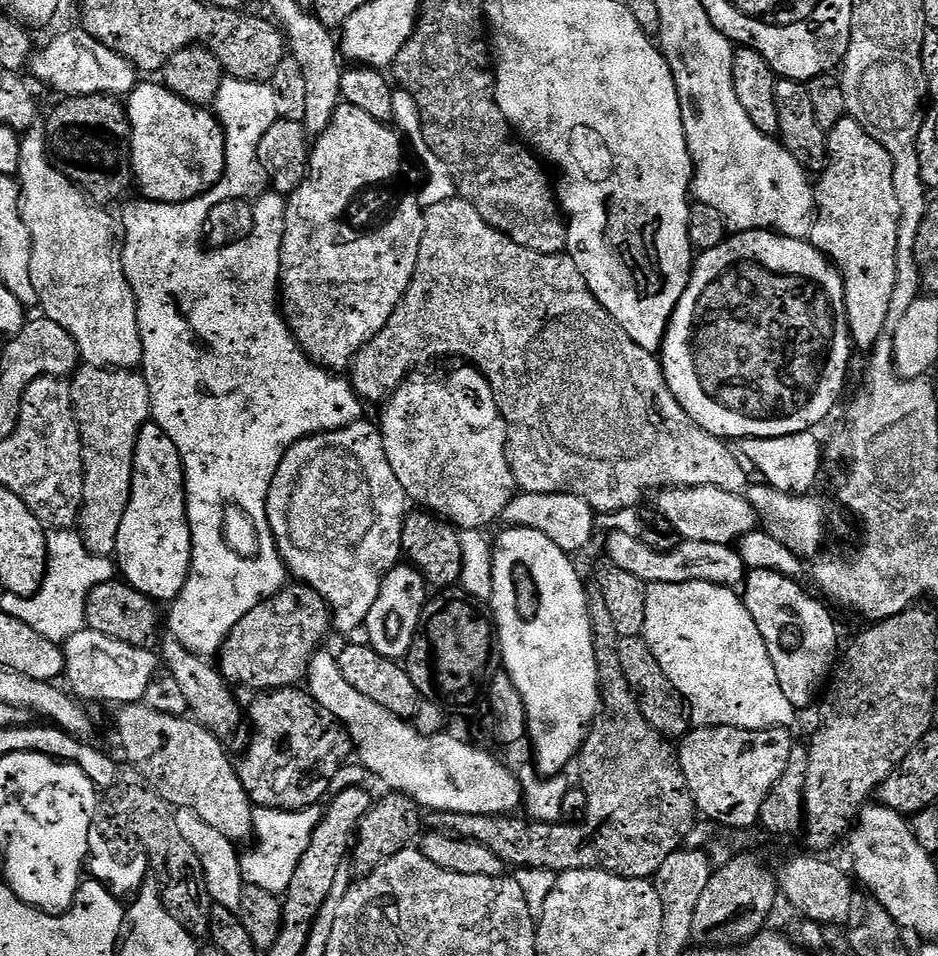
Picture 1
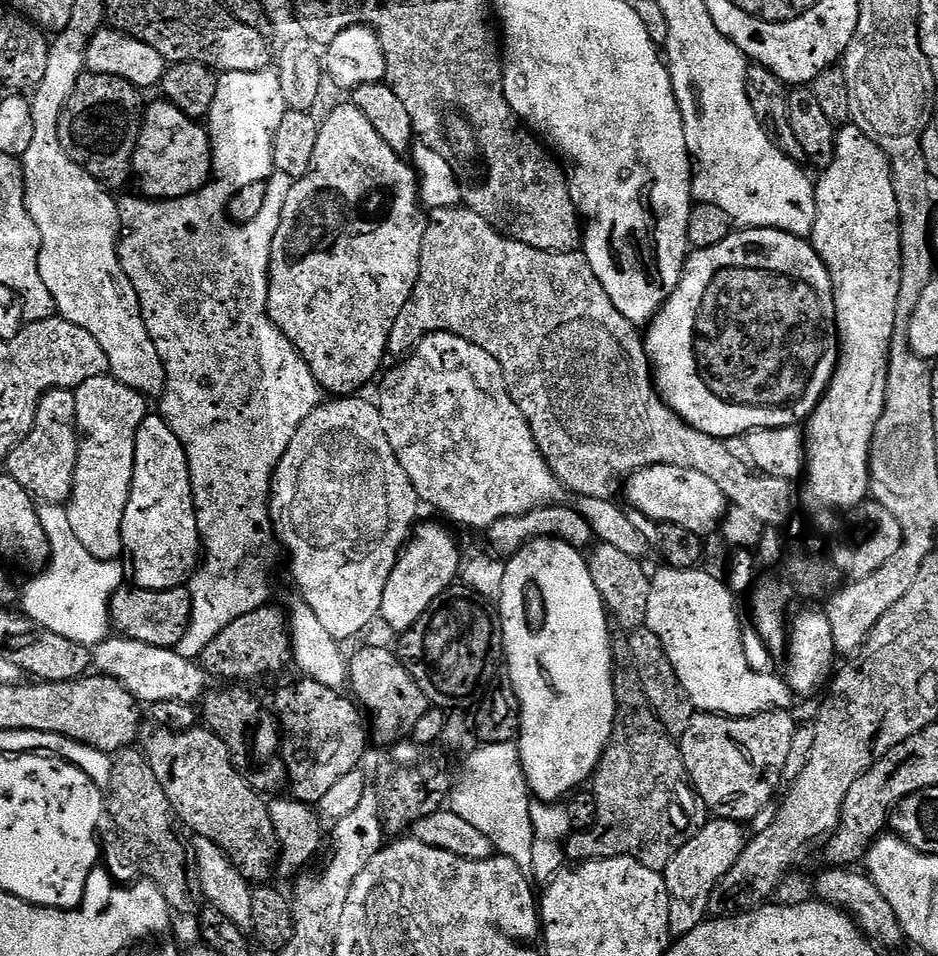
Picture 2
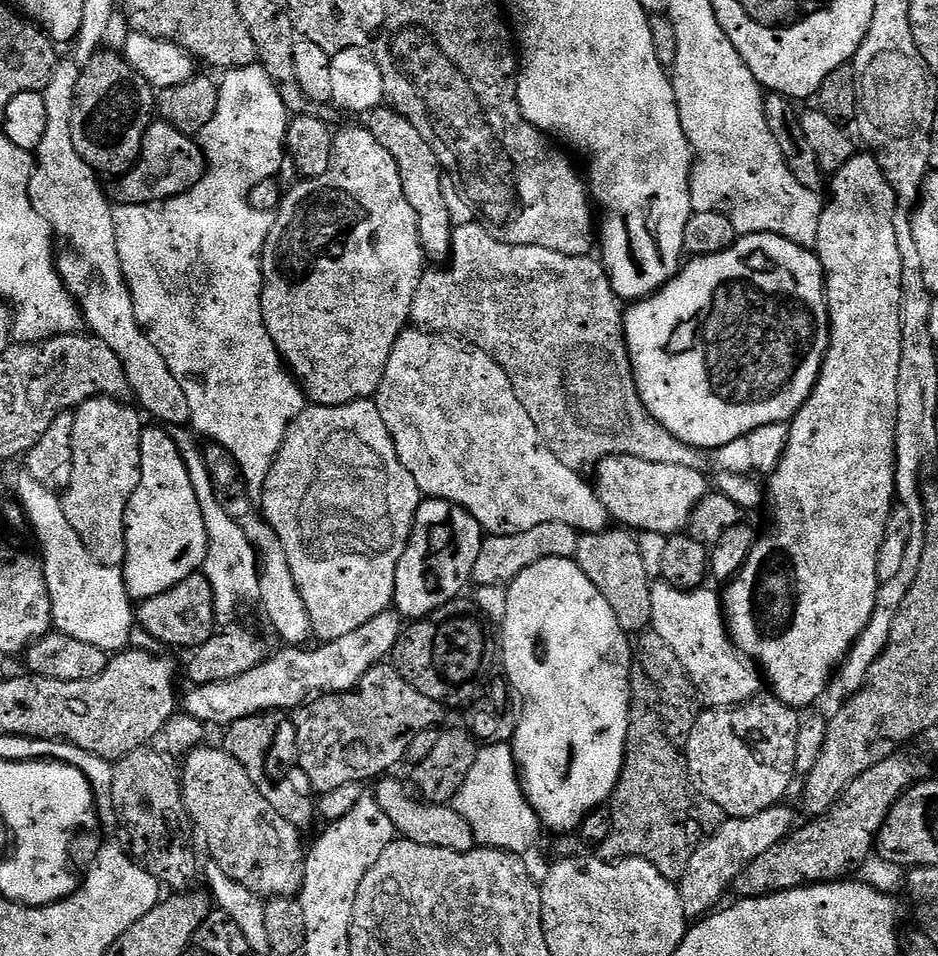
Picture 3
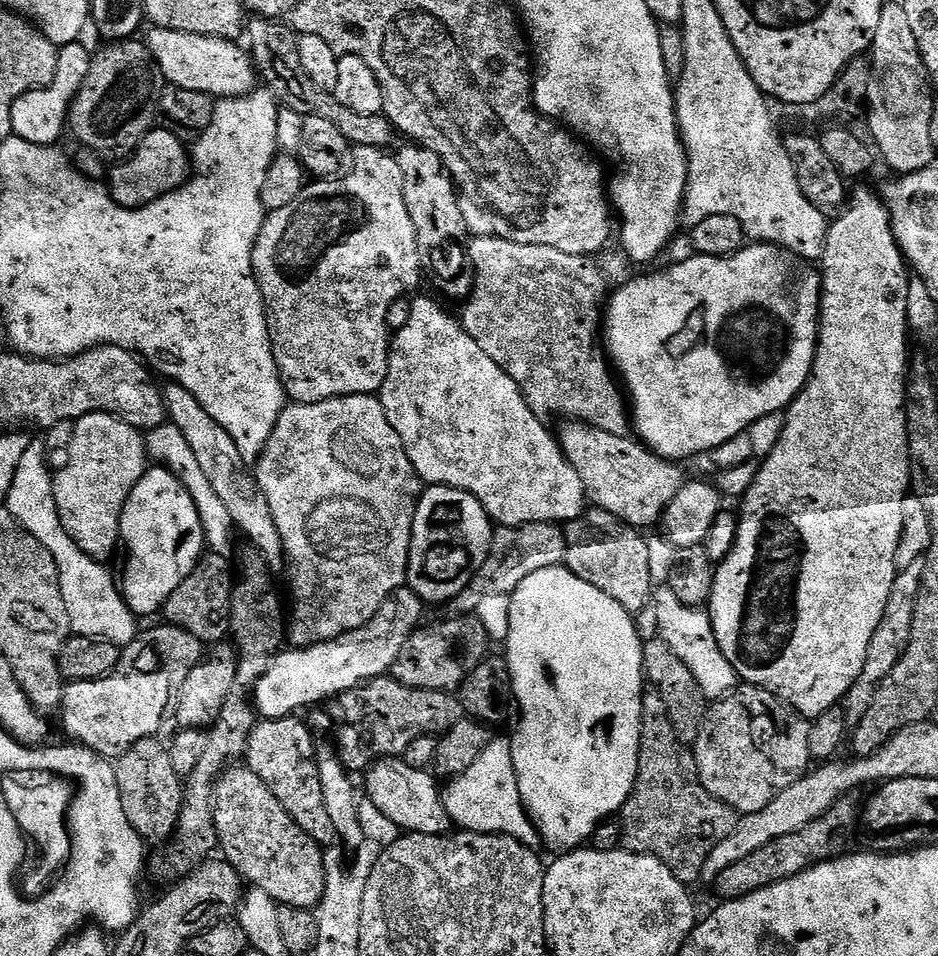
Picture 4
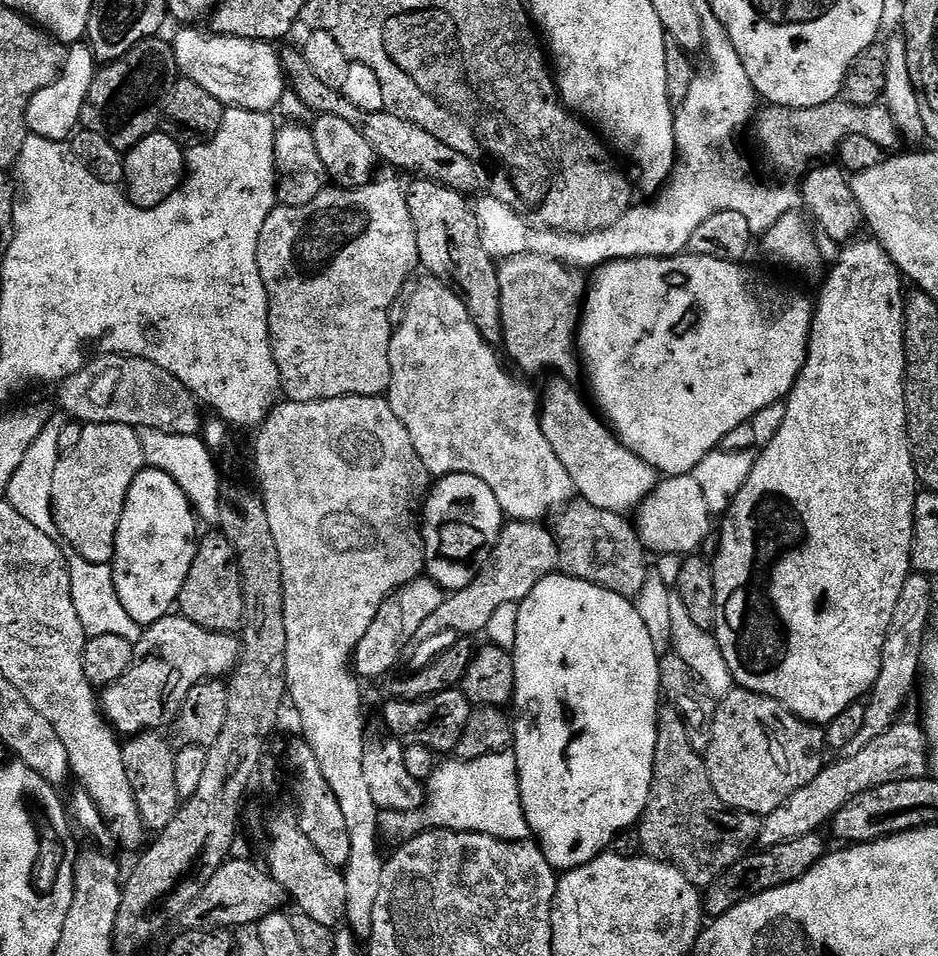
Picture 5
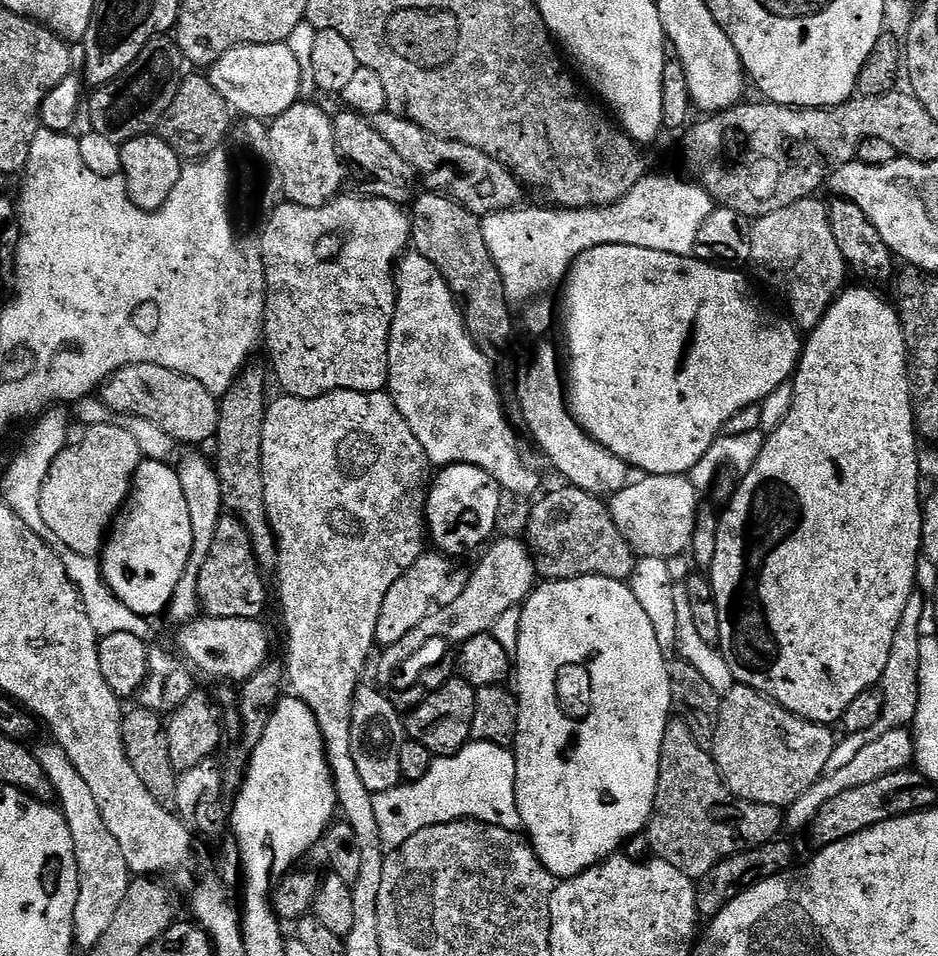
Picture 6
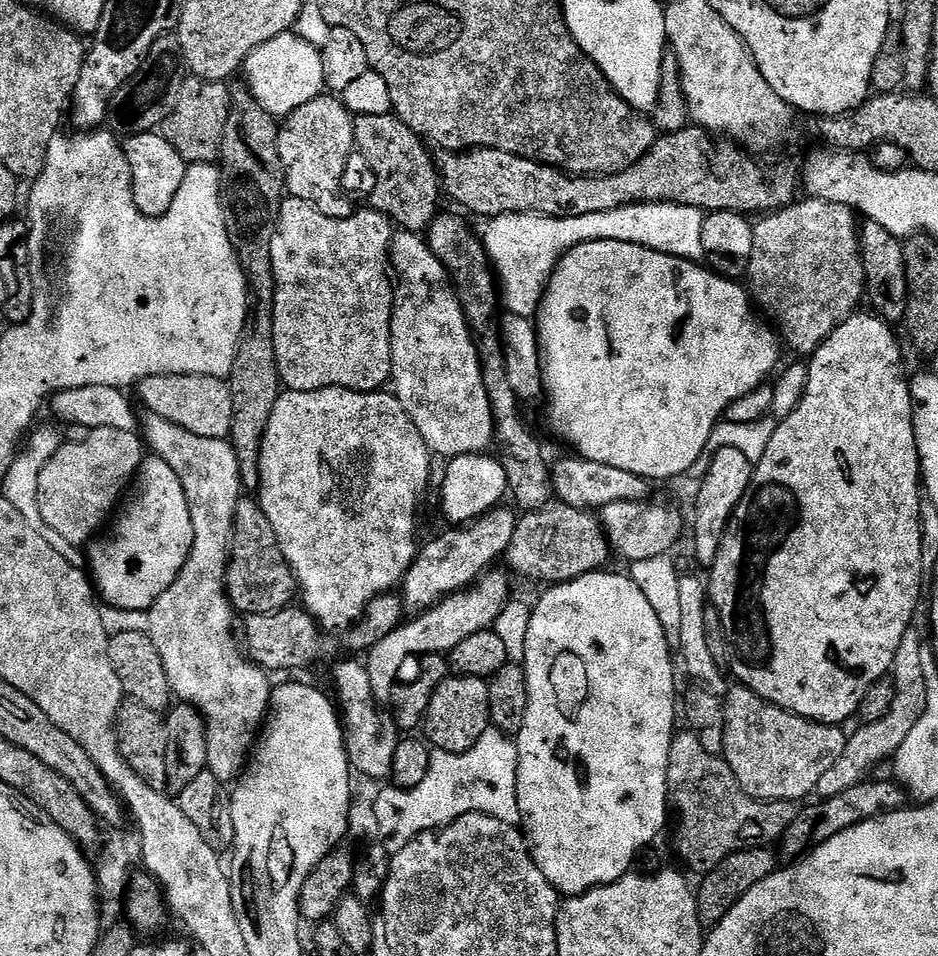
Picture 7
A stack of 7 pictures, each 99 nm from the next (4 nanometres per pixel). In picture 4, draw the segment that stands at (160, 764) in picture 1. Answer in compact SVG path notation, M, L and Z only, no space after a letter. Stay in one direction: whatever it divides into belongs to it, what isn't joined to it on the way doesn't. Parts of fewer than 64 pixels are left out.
M246 766L229 767L215 786L213 812L219 849L228 864L234 866L245 883L266 892L283 907L312 910L320 904L326 886L323 847L314 842L294 822L285 807L278 802L278 798L274 797L274 792L266 786L266 782L263 782L258 774L254 774Z

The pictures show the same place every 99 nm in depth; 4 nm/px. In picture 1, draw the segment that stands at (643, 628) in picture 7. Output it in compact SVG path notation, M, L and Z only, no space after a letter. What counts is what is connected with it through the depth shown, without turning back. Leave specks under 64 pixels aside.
M505 527L503 531L504 533L498 538L495 537L494 540L494 551L492 553L494 558L494 590L490 601L498 637L498 656L499 659L500 656L504 659L503 671L507 672L514 682L514 686L524 703L526 718L528 719L526 736L529 741L532 739L532 748L536 751L534 765L541 776L557 776L568 768L566 766L571 760L573 763L579 757L580 748L584 745L584 740L588 737L592 725L595 724L596 718L600 714L600 679L598 678L598 662L594 654L594 634L592 633L592 623L588 613L588 588L586 583L584 584L583 578L580 577L579 570L572 565L573 557L569 553L563 552L550 538L546 538L546 534L529 528Z

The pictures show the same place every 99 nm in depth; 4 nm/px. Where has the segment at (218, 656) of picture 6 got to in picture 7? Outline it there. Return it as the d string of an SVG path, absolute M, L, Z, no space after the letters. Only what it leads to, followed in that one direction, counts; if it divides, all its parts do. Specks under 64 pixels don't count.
M289 606L283 608L281 612L244 616L242 622L243 651L269 673L292 672L295 668L304 668L307 664L314 663L324 652L325 637L318 631L316 619L309 612L305 612L303 607Z

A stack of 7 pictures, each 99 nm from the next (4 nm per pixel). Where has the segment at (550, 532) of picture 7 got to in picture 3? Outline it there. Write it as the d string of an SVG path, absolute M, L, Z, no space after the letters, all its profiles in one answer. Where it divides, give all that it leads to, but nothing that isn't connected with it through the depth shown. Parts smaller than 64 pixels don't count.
M612 526L602 532L583 533L574 559L582 574L594 582L602 598L610 602L624 632L639 634L651 625L650 594L654 580L646 574L639 542L631 531Z

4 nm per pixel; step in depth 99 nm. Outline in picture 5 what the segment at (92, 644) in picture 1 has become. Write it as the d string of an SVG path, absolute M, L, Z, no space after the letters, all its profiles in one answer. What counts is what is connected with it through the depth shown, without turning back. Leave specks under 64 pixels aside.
M417 578L403 584L385 600L374 622L370 622L370 630L362 634L356 644L354 653L354 672L357 677L384 676L400 660L404 647L420 636L420 628L428 623L430 614L444 605L446 593L433 580Z

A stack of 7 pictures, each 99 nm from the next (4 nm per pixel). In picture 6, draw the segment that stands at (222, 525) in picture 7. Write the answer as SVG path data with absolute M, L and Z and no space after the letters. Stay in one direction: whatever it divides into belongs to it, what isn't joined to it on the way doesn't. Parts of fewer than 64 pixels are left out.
M188 456L178 464L178 471L182 482L182 494L186 494L186 506L190 506L190 526L194 530L194 546L190 554L190 562L182 574L182 582L178 582L178 590L174 590L174 598L168 603L166 616L167 619L170 618L174 623L180 624L179 626L184 626L197 619L201 611L198 586L200 567L202 562L206 562L206 554L210 554L210 545L214 542L214 530L225 509L222 486L219 484L219 476L211 459L203 460L200 456Z

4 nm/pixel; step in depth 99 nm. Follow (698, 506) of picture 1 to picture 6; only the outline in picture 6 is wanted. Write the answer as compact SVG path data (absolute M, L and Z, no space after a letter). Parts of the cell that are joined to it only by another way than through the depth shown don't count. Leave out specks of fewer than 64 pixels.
M540 342L536 353L528 360L524 373L516 380L516 400L520 403L520 416L536 439L544 456L565 476L567 483L578 490L586 490L592 496L610 498L621 492L630 482L630 469L622 458L610 454L596 444L580 428L568 409L566 384L562 379L562 360L550 345Z

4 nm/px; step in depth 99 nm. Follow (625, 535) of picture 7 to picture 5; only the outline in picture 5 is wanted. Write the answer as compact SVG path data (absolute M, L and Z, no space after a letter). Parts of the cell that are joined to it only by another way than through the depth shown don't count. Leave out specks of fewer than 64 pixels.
M691 474L661 479L656 489L635 509L634 527L645 549L660 556L683 558L701 551L708 532L713 531L714 517L706 506L706 497Z

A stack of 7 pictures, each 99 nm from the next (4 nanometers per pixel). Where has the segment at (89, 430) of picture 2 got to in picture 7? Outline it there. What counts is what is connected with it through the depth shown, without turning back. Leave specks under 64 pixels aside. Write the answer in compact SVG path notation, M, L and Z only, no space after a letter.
M94 428L86 442L61 443L58 454L46 462L42 478L38 478L38 510L42 510L46 526L51 526L66 542L87 545L105 527L136 477L146 455L146 444L129 428Z

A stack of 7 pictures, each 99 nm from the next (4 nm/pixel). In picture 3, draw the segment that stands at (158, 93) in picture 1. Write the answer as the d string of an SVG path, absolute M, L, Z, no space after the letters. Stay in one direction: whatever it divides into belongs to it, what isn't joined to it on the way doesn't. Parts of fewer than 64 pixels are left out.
M154 122L142 142L140 157L119 177L117 201L120 204L158 204L161 200L189 192L202 179L204 172L205 159L199 143L193 137L174 130L174 126Z

